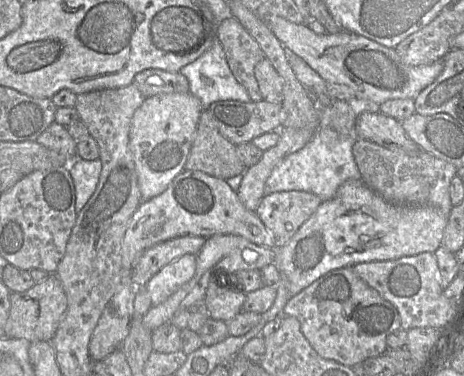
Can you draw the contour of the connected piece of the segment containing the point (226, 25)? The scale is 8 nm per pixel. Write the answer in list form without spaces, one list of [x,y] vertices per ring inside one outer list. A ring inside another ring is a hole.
[[[232,16],[224,18],[219,23],[217,39],[222,45],[232,74],[246,88],[251,101],[262,101],[254,75],[255,65],[265,57],[258,42]]]

